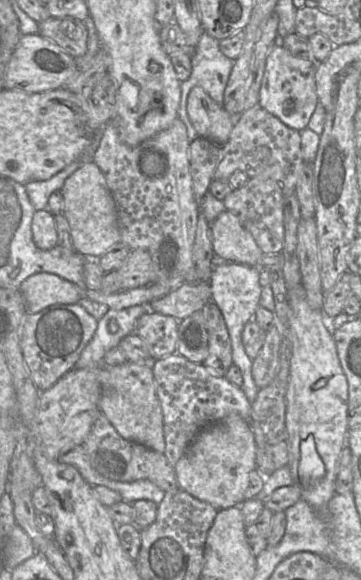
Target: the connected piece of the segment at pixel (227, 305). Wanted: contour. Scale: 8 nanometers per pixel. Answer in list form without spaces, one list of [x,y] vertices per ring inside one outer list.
[[[216,256],[213,258],[213,269],[210,277],[211,300],[218,305],[223,314],[231,339],[233,364],[238,366],[242,373],[243,384],[241,388],[251,404],[256,400],[259,388],[252,376],[253,360],[245,351],[242,332],[245,325],[254,318],[256,310],[260,307],[262,286],[259,272],[259,269],[254,266],[225,261]]]

